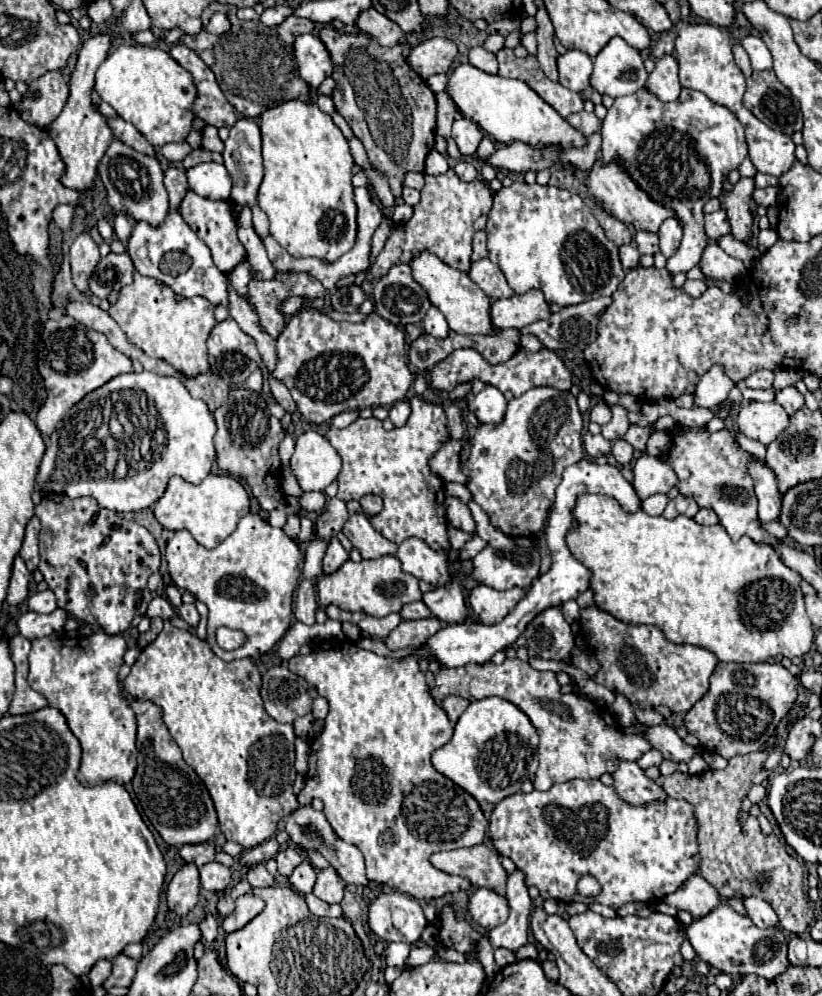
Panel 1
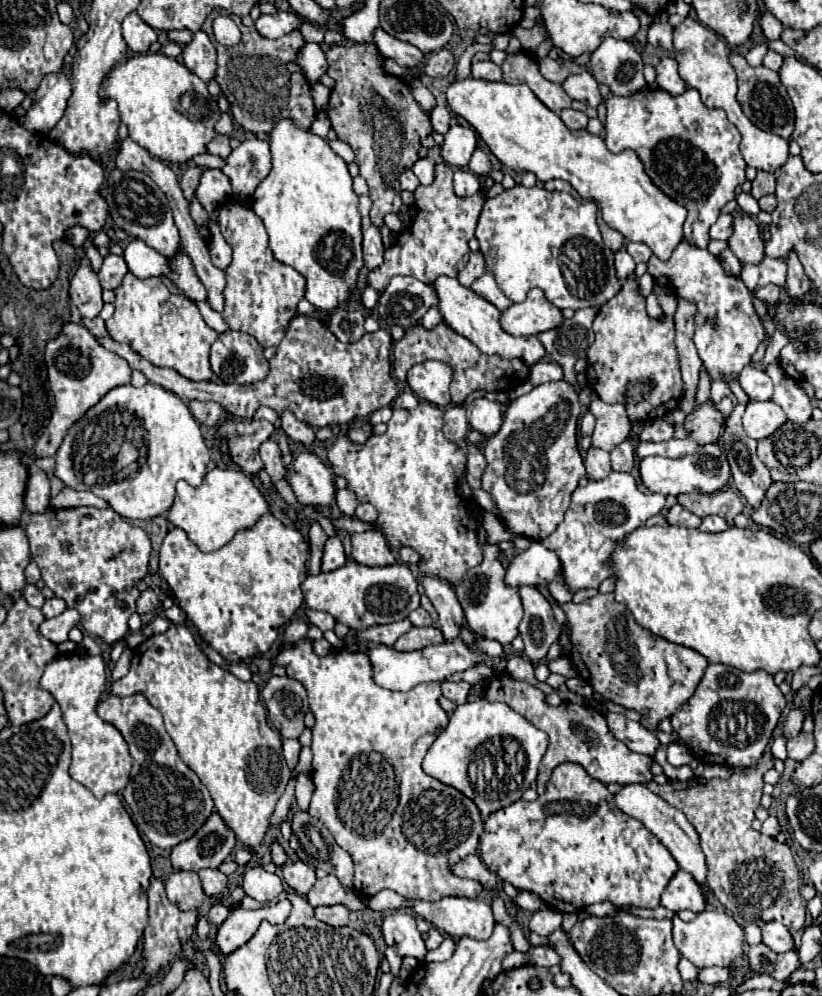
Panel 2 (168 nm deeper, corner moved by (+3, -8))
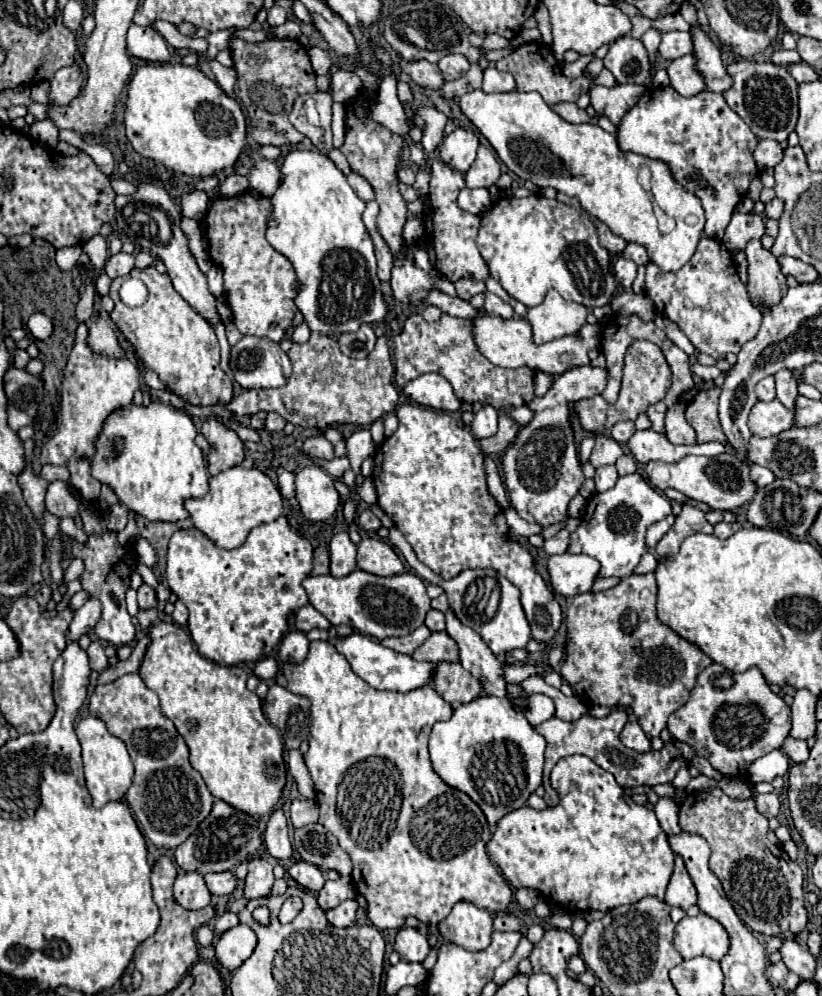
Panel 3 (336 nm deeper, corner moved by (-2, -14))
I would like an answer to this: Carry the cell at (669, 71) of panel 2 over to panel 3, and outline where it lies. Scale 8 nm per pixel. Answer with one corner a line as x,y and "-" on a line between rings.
682,56
670,62
670,66
666,68
668,76
670,76
670,86
682,94
682,96
696,96
698,92
702,92
704,80
702,76
694,70
694,56

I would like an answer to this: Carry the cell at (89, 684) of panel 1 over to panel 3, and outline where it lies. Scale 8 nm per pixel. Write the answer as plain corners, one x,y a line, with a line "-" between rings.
96,716
80,718
76,724
76,734
82,746
82,758
84,758
84,776
86,776
86,788
94,800
96,808
106,806
112,800
124,798
124,794
130,788
132,776
134,776
134,764
130,760
130,754
126,750
126,744
112,736
104,722

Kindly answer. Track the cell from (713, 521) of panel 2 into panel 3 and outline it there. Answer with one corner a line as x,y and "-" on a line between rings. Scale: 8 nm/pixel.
718,522
716,526
714,526
714,536
718,536
720,540
724,540
724,538
728,538
728,536
732,536
736,530
740,528
740,524
738,522
734,522
734,524
726,524
726,522

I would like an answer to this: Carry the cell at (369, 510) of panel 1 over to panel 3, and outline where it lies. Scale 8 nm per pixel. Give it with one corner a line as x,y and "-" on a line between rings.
370,510
360,512
360,516
358,516
358,524
360,524
366,532
376,532
376,530
382,526
380,518
378,518
374,512
370,512

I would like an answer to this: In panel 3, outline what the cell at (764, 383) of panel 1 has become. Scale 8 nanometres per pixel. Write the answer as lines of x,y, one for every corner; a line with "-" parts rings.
766,376
756,384
756,396
758,400
774,400
776,398
776,390
774,390
774,378

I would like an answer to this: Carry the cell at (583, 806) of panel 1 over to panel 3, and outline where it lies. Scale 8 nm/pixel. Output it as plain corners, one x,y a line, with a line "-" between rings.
580,754
562,758
552,768
550,780
560,802
554,808
534,810
524,806
516,812
510,812
504,816
504,820
498,820
498,828
486,844
490,860
500,868
508,884
514,890
536,890
550,906
568,914
576,914
580,904
584,904
584,910
608,912
622,904
634,904
644,896
656,896
658,900
664,900
664,892
672,876
674,854
654,810
634,804
634,800
616,784
610,772
602,770
590,758

